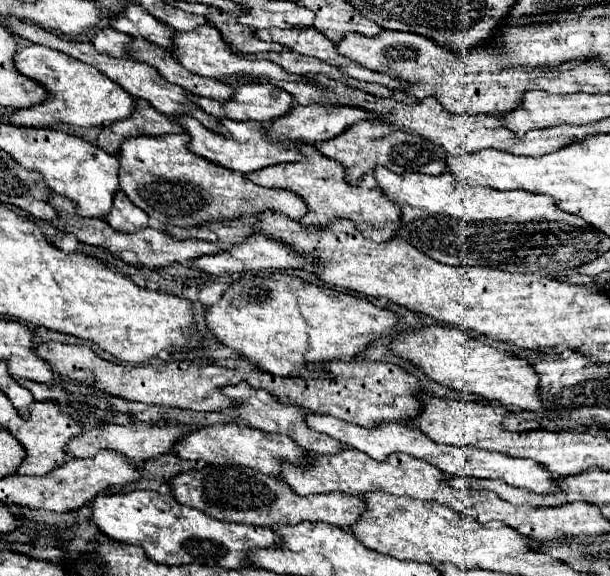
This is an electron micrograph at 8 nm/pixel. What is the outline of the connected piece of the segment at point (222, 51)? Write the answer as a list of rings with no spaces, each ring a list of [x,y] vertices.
[[[209,23],[199,25],[193,31],[179,31],[173,35],[173,49],[171,55],[191,73],[203,75],[203,77],[211,77],[211,79],[221,79],[227,75],[259,75],[259,77],[267,77],[271,81],[291,81],[291,79],[303,79],[299,75],[291,75],[287,71],[283,71],[281,67],[275,67],[275,63],[265,61],[265,59],[247,59],[247,57],[237,57],[233,55],[233,47],[227,47],[227,43],[223,43],[223,39],[219,39],[219,31],[215,31],[215,27],[211,27]]]

